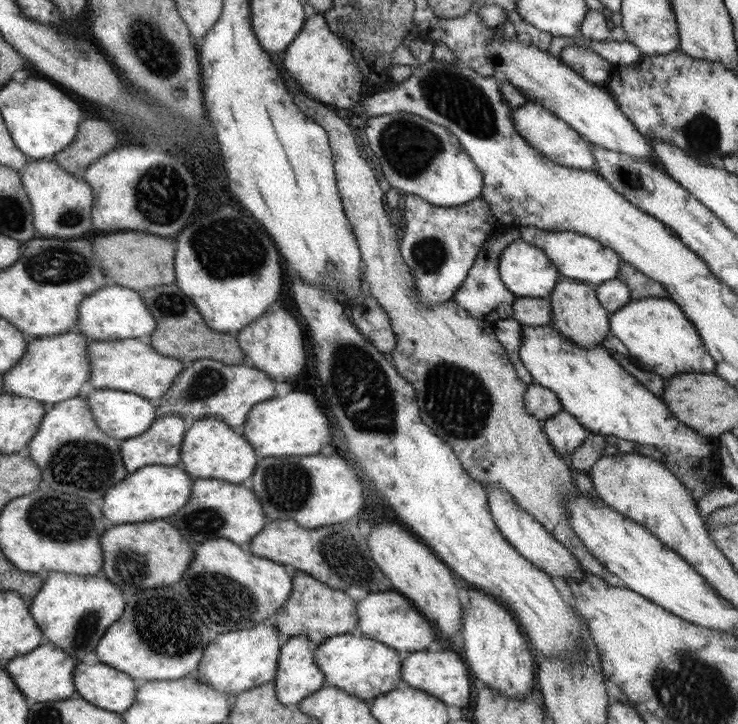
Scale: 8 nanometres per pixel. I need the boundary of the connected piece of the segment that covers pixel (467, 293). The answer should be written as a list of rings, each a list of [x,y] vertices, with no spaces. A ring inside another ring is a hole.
[[[509,227],[506,228],[506,231],[503,231],[503,234],[494,235],[494,237],[488,239],[487,244],[483,246],[478,258],[475,260],[475,266],[468,272],[468,277],[464,280],[463,286],[453,296],[456,304],[467,309],[472,316],[479,317],[480,320],[487,322],[494,323],[498,319],[515,319],[512,303],[516,296],[500,280],[498,261],[504,247],[518,239],[521,239],[519,230],[509,229]]]

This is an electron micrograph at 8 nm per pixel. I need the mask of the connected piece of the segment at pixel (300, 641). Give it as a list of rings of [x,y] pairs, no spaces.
[[[306,636],[290,637],[279,656],[279,672],[274,684],[283,704],[299,704],[327,684],[316,663],[318,645]]]

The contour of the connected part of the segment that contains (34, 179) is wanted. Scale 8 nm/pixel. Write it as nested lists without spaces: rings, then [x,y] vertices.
[[[41,159],[26,166],[22,171],[22,181],[34,206],[34,227],[40,238],[82,239],[88,238],[88,234],[94,232],[92,210],[95,204],[95,192],[82,177],[72,176],[58,164]]]

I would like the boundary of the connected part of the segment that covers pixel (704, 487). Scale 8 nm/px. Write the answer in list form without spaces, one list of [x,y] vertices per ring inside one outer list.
[[[524,324],[521,332],[523,341],[519,357],[532,375],[533,382],[552,389],[563,404],[563,411],[575,416],[584,428],[602,436],[632,440],[636,445],[654,446],[658,452],[662,452],[663,463],[690,489],[696,500],[720,487],[716,480],[708,479],[718,470],[708,468],[708,464],[700,464],[716,454],[715,437],[704,436],[682,424],[664,401],[624,370],[602,344],[582,348],[550,324]]]

